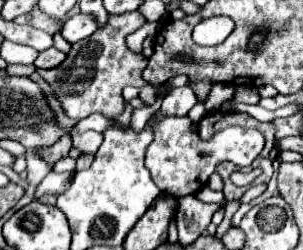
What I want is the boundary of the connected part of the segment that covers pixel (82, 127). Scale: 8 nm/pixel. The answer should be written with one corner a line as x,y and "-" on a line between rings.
92,114
92,116
88,116
88,118
84,118
84,120
80,120
76,126
74,126
74,130
78,130
78,132
86,132
86,130
96,130
96,132
104,132
108,126
112,126
114,122
112,120
108,120
106,116
100,116
100,114

